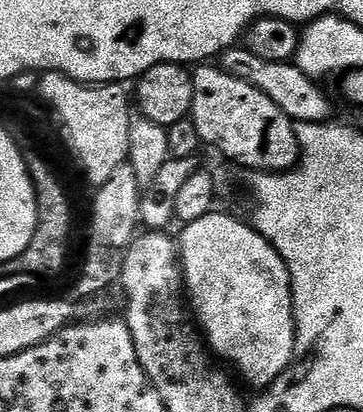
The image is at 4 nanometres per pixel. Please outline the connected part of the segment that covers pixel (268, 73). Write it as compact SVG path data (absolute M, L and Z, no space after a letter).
M232 48L223 51L221 66L233 76L253 84L253 88L265 92L265 96L269 96L269 100L273 100L273 104L277 104L277 108L281 108L281 112L285 112L292 123L332 121L331 102L323 95L323 90L319 87L322 85L317 84L316 79L301 72L301 68L291 62L261 60L261 56L253 56L253 52L246 48Z

